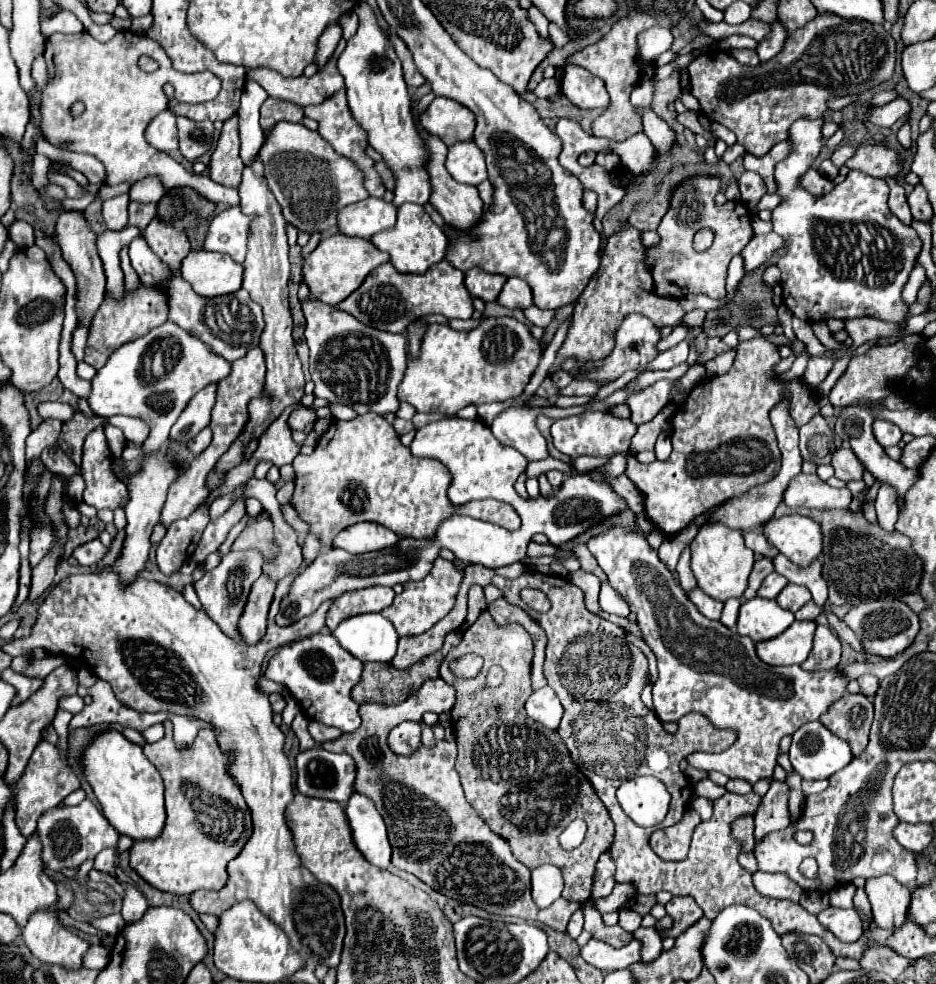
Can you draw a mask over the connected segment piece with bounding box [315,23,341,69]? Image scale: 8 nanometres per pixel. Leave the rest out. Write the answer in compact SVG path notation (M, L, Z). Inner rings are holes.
M339 23L329 25L323 31L323 35L319 37L319 43L317 43L317 57L315 57L317 69L323 69L323 65L329 61L329 57L333 55L339 39L341 39L341 25Z

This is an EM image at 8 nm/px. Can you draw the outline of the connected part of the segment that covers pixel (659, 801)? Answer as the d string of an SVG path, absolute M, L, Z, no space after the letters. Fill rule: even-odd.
M635 777L617 791L623 811L641 827L659 825L669 811L669 793L657 777Z

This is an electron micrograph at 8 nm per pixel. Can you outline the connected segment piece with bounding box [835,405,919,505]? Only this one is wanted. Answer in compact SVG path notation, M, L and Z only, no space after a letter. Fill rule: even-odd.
M849 405L847 409L841 409L837 415L837 423L835 423L835 435L837 437L849 437L849 447L857 453L857 459L873 473L875 479L879 479L881 483L889 483L899 491L899 505L901 505L901 497L907 493L907 489L919 479L919 473L913 469L903 467L899 461L893 461L891 457L887 457L885 449L875 441L873 435L873 413L867 407L859 407L859 405Z

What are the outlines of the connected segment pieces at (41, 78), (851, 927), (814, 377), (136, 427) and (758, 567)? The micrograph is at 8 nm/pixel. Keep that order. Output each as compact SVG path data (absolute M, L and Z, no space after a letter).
M37 57L33 63L33 71L31 77L35 81L35 89L39 89L39 93L43 91L43 85L47 85L47 67L45 67L45 59Z
M829 907L827 911L819 913L817 917L819 917L821 925L825 925L843 943L855 943L863 935L861 919L855 911Z
M811 357L809 365L807 365L807 371L803 375L805 383L807 385L819 385L827 377L831 367L833 367L833 359L829 359L829 357Z
M119 415L119 417L111 417L109 423L115 425L115 427L119 427L125 433L127 441L129 443L135 443L135 445L141 445L147 439L147 435L149 435L149 425L143 419L121 417Z
M763 557L763 559L755 561L753 571L751 571L751 575L749 575L747 591L743 593L743 599L751 599L751 597L755 597L755 595L757 595L757 589L759 589L761 583L763 583L763 579L765 579L771 571L773 571L773 563L771 563L771 559Z

